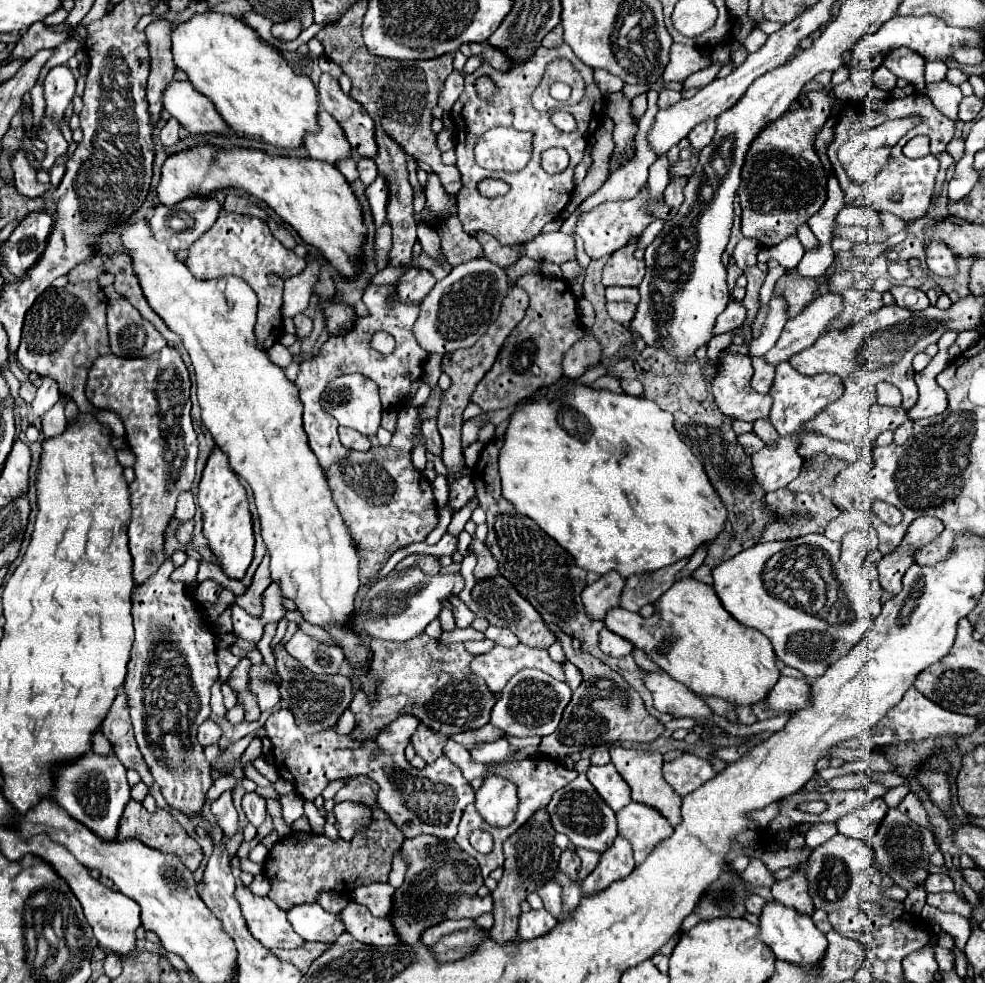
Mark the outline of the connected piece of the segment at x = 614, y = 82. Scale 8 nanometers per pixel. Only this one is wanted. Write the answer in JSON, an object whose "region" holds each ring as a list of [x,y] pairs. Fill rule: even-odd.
{"region":[[[601,69],[595,71],[595,83],[597,83],[597,87],[601,89],[603,95],[617,93],[617,91],[623,87],[623,83],[621,83],[619,77],[613,77],[611,73],[605,73],[605,71],[601,71]]]}

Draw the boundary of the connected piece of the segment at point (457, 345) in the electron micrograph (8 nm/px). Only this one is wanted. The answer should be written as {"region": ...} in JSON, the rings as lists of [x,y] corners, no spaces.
{"region":[[[485,257],[469,261],[451,269],[451,273],[435,283],[435,287],[425,297],[419,319],[413,325],[413,335],[417,343],[431,353],[451,353],[463,347],[475,345],[475,341],[485,333],[485,329],[497,319],[501,301],[511,283],[505,277],[505,269],[487,261]]]}

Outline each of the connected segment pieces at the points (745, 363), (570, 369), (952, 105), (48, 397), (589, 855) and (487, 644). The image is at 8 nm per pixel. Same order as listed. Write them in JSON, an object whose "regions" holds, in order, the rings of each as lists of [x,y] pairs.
{"regions":[[[[735,353],[719,355],[719,367],[717,367],[717,375],[711,381],[711,387],[713,387],[713,395],[715,395],[715,401],[717,401],[717,407],[721,409],[721,413],[725,413],[731,419],[749,421],[749,423],[769,417],[771,396],[753,391],[751,377],[753,377],[753,367],[751,367],[751,359],[747,355],[735,355]]],[[[587,331],[587,337],[579,341],[579,345],[573,345],[573,349],[569,349],[563,355],[563,361],[561,361],[563,377],[567,379],[579,377],[581,373],[585,373],[585,369],[597,365],[599,361],[601,361],[601,347],[597,345],[595,337]]],[[[943,79],[939,83],[929,83],[925,87],[925,93],[931,97],[933,105],[943,115],[947,115],[949,119],[957,119],[957,107],[959,107],[959,101],[963,99],[961,89],[957,85],[951,85],[949,81]]],[[[43,377],[43,383],[41,387],[37,389],[37,395],[35,395],[35,401],[31,403],[33,407],[33,413],[37,417],[43,417],[57,401],[59,401],[59,387],[57,387],[57,381],[53,381],[51,377]]],[[[575,847],[575,851],[577,851],[577,855],[581,857],[581,867],[579,867],[579,879],[583,881],[595,867],[597,867],[597,863],[599,863],[599,859],[601,859],[601,853],[597,853],[597,851],[589,851],[589,849],[577,849]]],[[[483,639],[483,641],[467,641],[467,643],[465,643],[465,649],[467,649],[469,653],[473,653],[473,655],[483,655],[483,653],[491,651],[493,647],[495,647],[495,643],[489,641],[489,639]]]]}

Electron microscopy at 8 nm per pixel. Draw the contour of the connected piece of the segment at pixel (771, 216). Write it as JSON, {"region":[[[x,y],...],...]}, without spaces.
{"region":[[[811,91],[811,107],[785,113],[773,125],[757,135],[757,141],[749,147],[739,185],[739,203],[743,209],[741,231],[743,237],[757,239],[761,247],[773,247],[783,239],[797,233],[799,225],[805,225],[827,199],[827,175],[815,153],[815,137],[823,123],[829,119],[835,95],[825,91]]]}

